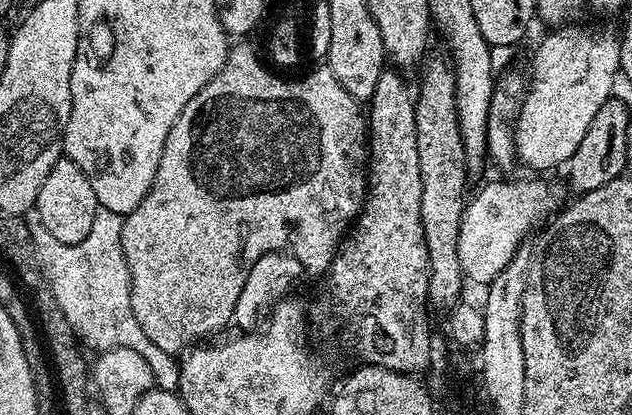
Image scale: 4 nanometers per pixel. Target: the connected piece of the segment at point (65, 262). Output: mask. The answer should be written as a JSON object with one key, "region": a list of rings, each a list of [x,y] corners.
{"region":[[[34,207],[25,213],[25,219],[45,284],[51,287],[51,296],[55,299],[52,300],[54,307],[59,308],[69,326],[73,326],[80,345],[97,348],[100,353],[121,347],[135,350],[148,362],[155,379],[154,387],[178,393],[180,361],[161,350],[161,346],[153,346],[137,318],[133,318],[129,266],[121,250],[123,217],[100,207],[89,234],[76,244],[57,242],[57,238],[45,230]]]}

